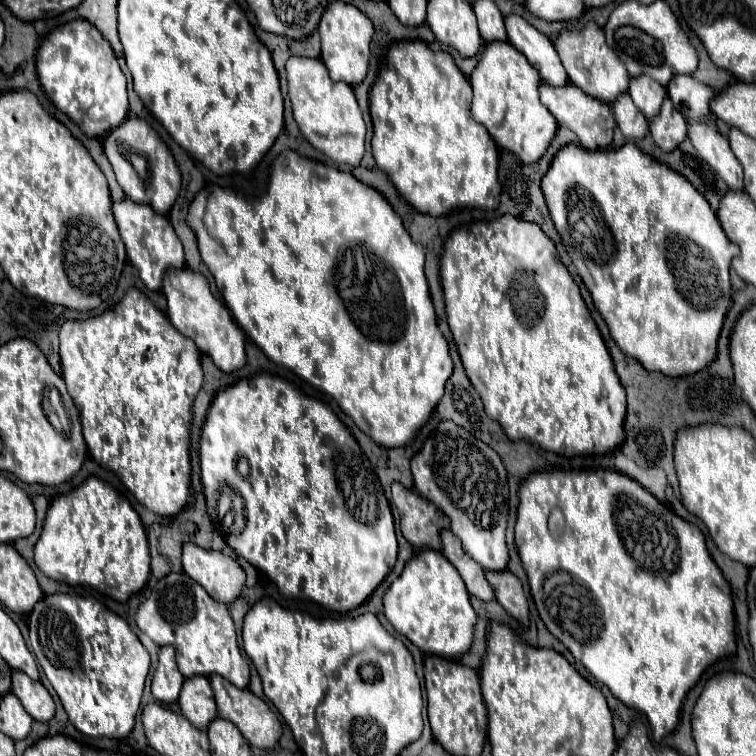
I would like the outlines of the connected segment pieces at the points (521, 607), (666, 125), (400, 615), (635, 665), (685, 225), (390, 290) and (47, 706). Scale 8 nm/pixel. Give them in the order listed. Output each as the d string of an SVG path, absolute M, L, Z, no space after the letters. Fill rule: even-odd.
M509 570L501 572L485 572L487 582L495 590L497 602L517 620L527 622L529 608L527 608L527 596L523 592L523 586L517 576L513 576Z
M667 96L663 106L661 106L661 112L657 114L657 118L651 120L649 124L649 130L651 130L651 136L655 140L655 144L669 152L669 150L675 150L685 138L687 138L687 124L685 124L685 118L683 114L673 106L671 98Z
M429 548L419 550L385 592L383 606L393 628L407 636L421 652L443 658L459 658L471 648L477 614L461 576L441 552Z
M599 468L599 470L551 470L551 472L541 470L541 472L529 474L519 488L515 544L519 550L519 558L523 562L523 568L527 572L527 578L529 578L535 606L537 606L539 616L545 622L547 630L555 638L559 638L571 650L571 654L595 676L595 680L605 684L611 690L611 694L617 700L621 700L625 706L639 710L647 716L647 720L653 728L655 740L661 740L661 736L673 732L679 722L679 710L681 710L681 702L683 702L687 690L699 680L699 676L703 674L703 670L709 664L735 652L735 618L733 618L731 590L707 550L703 532L697 526L675 516L639 482L635 482L633 478L629 478L617 470L603 470L603 468ZM557 508L561 510L565 524L559 526L559 530L555 534L549 520Z
M575 144L563 146L557 152L557 158L553 158L545 178L541 180L541 190L545 194L549 214L555 222L555 228L561 234L561 240L563 240L563 244L565 244L565 248L567 248L567 252L577 268L583 284L591 292L595 308L599 310L599 314L607 322L617 346L629 358L635 358L637 362L641 362L647 370L657 370L657 372L663 372L665 376L671 376L671 378L695 374L695 372L703 370L705 366L709 366L715 360L717 338L719 338L719 332L723 326L725 312L729 310L729 304L731 304L729 266L731 266L733 256L737 256L737 246L733 246L727 240L709 202L705 202L705 198L701 198L701 194L697 194L697 190L693 190L693 186L689 186L689 182L685 182L685 178L681 178L681 174L677 174L675 170L669 170L669 166L665 166L665 164L657 162L655 158L651 158L649 154L641 152L635 144L625 144L621 148L591 150L591 152L581 148L581 146L575 146Z
M283 150L271 164L269 184L263 196L239 196L239 192L231 188L215 184L205 186L191 202L189 226L197 236L201 258L211 270L215 284L223 294L223 300L231 310L235 322L273 362L293 370L309 384L325 390L341 406L341 410L379 446L401 448L413 442L419 428L429 420L437 402L443 398L445 384L453 372L453 362L447 350L447 342L437 328L435 308L429 298L429 288L423 272L423 248L411 240L403 226L403 220L393 212L389 202L375 188L365 186L349 172L327 168L319 162L299 156L295 150Z
M13 670L13 694L21 700L23 708L39 722L49 722L55 714L51 694L41 682L33 682L25 672Z

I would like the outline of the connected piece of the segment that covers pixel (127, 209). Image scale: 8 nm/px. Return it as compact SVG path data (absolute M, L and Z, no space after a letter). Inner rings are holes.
M127 198L113 204L113 214L115 214L117 226L119 226L121 238L125 242L125 248L127 248L127 256L129 256L131 264L139 270L141 280L145 282L145 286L149 290L161 290L161 280L163 280L165 270L169 266L175 266L175 268L185 266L181 240L177 238L169 218L157 214L151 206L137 204Z

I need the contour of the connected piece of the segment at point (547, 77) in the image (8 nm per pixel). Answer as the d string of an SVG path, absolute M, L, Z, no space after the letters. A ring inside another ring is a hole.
M517 14L507 16L505 26L507 26L509 42L527 56L533 68L541 74L543 82L551 86L567 84L565 68L553 48L553 42L545 34L541 34L537 28L533 28L527 20L523 20Z

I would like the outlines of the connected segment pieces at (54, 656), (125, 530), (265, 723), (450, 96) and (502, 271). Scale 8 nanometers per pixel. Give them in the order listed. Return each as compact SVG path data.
M45 596L29 616L29 642L79 732L93 738L125 738L131 732L151 660L119 614L95 598Z
M94 476L63 496L57 496L51 502L41 538L35 544L35 564L45 576L71 586L75 584L93 586L99 592L115 598L117 602L125 602L131 594L143 588L143 584L149 578L149 562L151 562L151 554L149 554L147 534L143 530L137 512L131 508L131 504L124 496Z
M213 674L209 676L209 682L213 686L213 692L215 692L215 700L217 700L217 712L221 718L233 722L241 734L245 736L245 740L251 744L251 746L257 746L257 748L273 748L281 736L281 724L275 716L275 712L261 700L257 698L253 692L249 692L247 688L237 688L233 686L231 682L227 682L225 678Z
M401 40L385 48L383 66L371 86L369 110L373 120L373 156L377 168L389 176L401 196L419 212L445 216L453 208L475 206L491 210L501 192L497 180L497 144L469 114L473 90L447 52L433 52L423 40Z
M505 214L501 218L492 221L474 221L470 226L463 226L455 232L449 234L443 246L443 254L439 258L439 276L441 276L441 288L443 288L443 298L445 298L445 308L447 308L447 322L453 334L453 340L459 348L465 372L469 374L469 380L473 382L473 388L477 394L481 394L485 412L489 418L499 422L505 430L505 434L511 440L529 440L537 442L541 448L563 454L563 456L579 456L579 454L605 454L621 446L625 440L623 432L623 420L625 420L625 390L615 374L613 360L607 352L607 346L597 330L597 324L593 322L579 286L571 278L569 270L565 264L559 260L557 248L551 242L551 238L537 226L535 222L525 222L521 218L513 218L511 214Z

